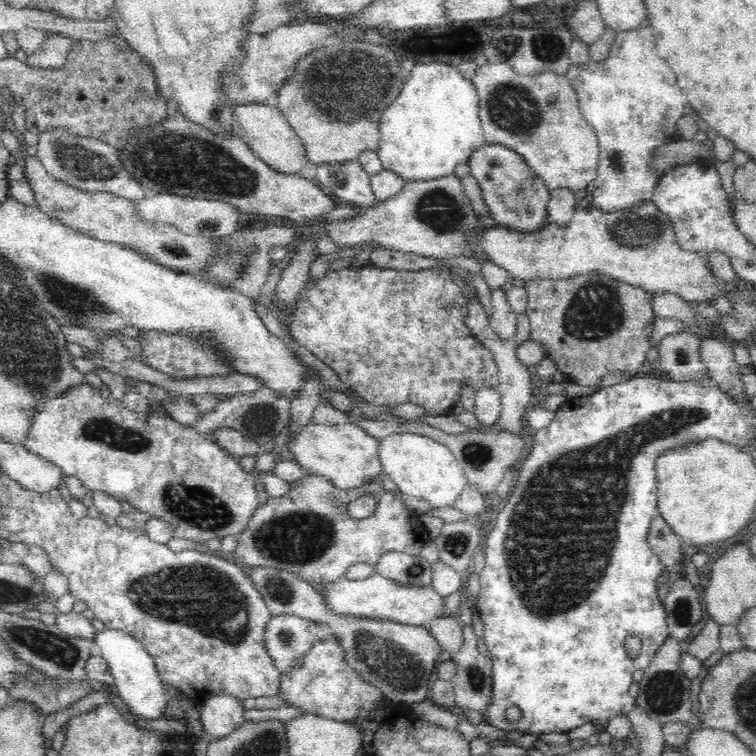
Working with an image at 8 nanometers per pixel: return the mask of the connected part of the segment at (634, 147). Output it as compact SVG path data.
M646 24L644 26L640 26L640 28L636 28L636 30L617 32L614 44L612 44L610 54L606 60L602 62L590 62L590 64L586 64L586 66L571 65L566 77L568 77L568 80L572 83L572 87L578 91L578 99L580 99L582 115L584 115L584 119L586 119L591 126L594 126L598 136L598 142L600 143L598 176L596 176L596 180L594 180L594 184L596 184L597 187L593 191L593 207L610 214L610 212L620 212L630 209L632 206L642 203L643 201L650 201L653 196L654 188L656 188L658 184L658 180L653 176L653 174L651 174L651 172L649 172L648 161L651 159L655 148L658 148L661 144L672 142L678 138L676 122L678 122L682 116L693 112L690 101L688 101L686 94L684 94L682 87L679 85L676 73L670 69L668 64L666 64L666 61L664 61L663 58L660 58L658 53L656 53L656 39L654 38L654 33L652 32L650 25Z

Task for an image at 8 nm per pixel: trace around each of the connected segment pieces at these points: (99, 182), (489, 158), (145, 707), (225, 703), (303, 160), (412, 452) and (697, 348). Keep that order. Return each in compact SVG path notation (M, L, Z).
M49 131L40 135L37 157L50 176L82 192L105 192L133 201L149 194L124 167L120 150L96 138L78 138L66 135L64 131Z
M486 144L470 156L471 175L478 180L486 203L498 224L508 225L520 231L533 231L544 228L547 222L547 204L550 191L544 181L536 176L526 161L507 146Z
M105 627L101 632L93 636L93 642L101 650L101 655L107 660L110 672L114 677L114 686L119 697L126 702L129 709L142 716L142 718L158 718L164 716L166 708L166 685L159 676L154 659L142 645L142 642L132 638L124 630L116 630Z
M226 693L210 695L197 704L203 730L210 738L234 732L244 721L244 700Z
M274 103L236 106L234 116L247 145L262 162L265 162L280 174L285 174L286 176L294 174L305 178L304 168L308 166L308 157L306 157L304 139L295 134L294 128L286 120L278 106Z
M394 433L379 439L378 443L378 459L382 464L382 469L388 474L389 479L406 496L414 496L420 498L430 504L431 510L438 508L452 508L456 504L456 500L460 498L460 494L464 492L466 485L469 483L462 469L458 464L454 453L446 445L436 442L433 438L421 434Z
M686 331L668 334L656 347L660 353L660 367L664 378L670 381L698 380L710 375L702 361L702 342L694 333Z

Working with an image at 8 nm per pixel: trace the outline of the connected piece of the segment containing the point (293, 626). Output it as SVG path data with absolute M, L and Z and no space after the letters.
M294 615L272 617L266 630L266 647L280 672L301 663L301 656L316 639L309 631L309 622Z

